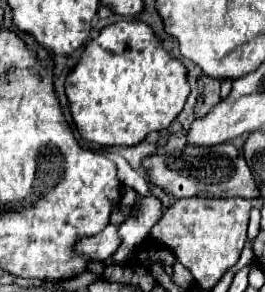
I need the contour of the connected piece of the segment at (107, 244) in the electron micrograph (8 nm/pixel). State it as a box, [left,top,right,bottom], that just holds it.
[76,225,122,261]

